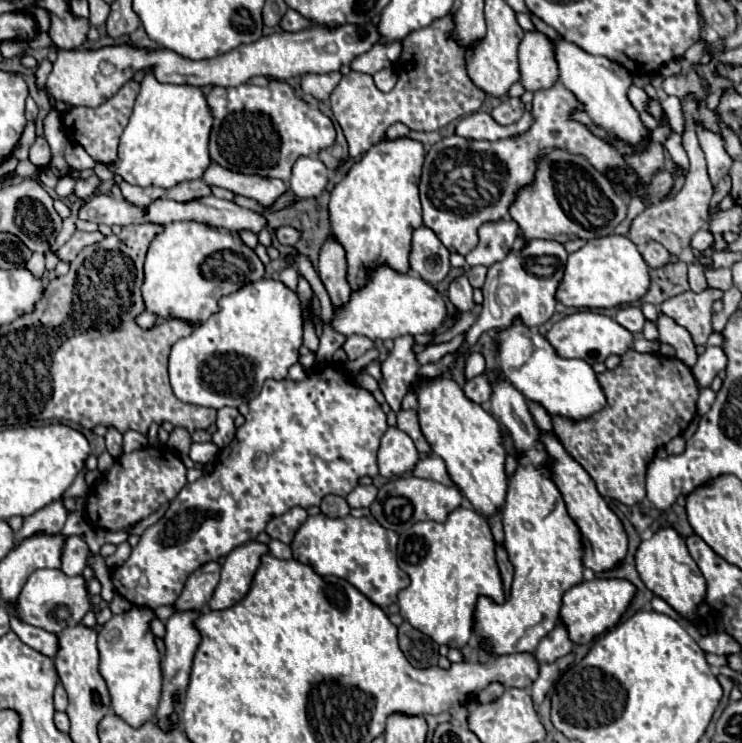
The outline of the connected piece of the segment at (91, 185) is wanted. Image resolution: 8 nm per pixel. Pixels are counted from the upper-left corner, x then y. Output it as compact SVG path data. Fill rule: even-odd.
M90 175L88 179L76 179L76 189L74 189L74 195L76 197L90 197L98 187L100 187L100 177L96 175Z

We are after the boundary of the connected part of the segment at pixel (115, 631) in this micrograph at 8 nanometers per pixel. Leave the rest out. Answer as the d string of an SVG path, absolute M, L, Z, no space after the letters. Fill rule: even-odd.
M132 607L122 615L114 615L104 627L98 629L100 675L108 685L114 713L132 727L140 727L156 715L162 695L162 657L150 629L154 619L156 617L150 607Z

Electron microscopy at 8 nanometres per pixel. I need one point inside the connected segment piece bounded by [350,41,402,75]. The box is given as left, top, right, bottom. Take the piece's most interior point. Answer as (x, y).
(382, 55)

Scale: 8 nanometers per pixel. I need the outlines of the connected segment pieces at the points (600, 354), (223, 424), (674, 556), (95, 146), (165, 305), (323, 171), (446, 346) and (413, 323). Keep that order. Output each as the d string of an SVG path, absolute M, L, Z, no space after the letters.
M582 311L582 313L574 313L574 315L568 315L568 317L560 319L546 333L546 339L554 347L558 357L582 359L590 365L604 363L610 355L624 355L634 341L634 337L628 329L618 325L614 319L610 319L606 315L600 315L600 313L594 313L594 311Z
M222 407L222 409L218 409L218 421L216 421L218 431L212 435L212 441L218 447L226 447L232 441L234 431L236 431L236 427L234 427L236 415L238 415L238 409L234 409L234 407Z
M660 529L652 539L642 541L636 551L636 569L644 585L660 599L664 599L686 621L698 619L698 605L706 599L706 581L698 565L688 553L686 541L674 529Z
M130 79L128 83L124 83L120 87L120 91L110 97L106 103L90 109L90 107L74 107L70 111L66 111L62 115L62 125L64 125L64 133L72 143L78 143L86 149L88 155L92 155L94 161L104 163L108 167L116 165L118 161L118 143L120 143L120 135L132 115L132 107L134 107L134 99L140 91L140 85Z
M178 221L162 227L148 247L142 285L146 309L158 317L206 321L218 313L220 297L264 277L264 265L258 255L240 237L232 237L232 231L198 221Z
M302 157L292 169L290 189L296 197L318 197L328 183L328 167L318 157Z
M460 335L460 337L456 337L456 339L452 339L450 343L440 343L440 345L430 345L430 347L426 347L422 353L418 353L416 357L418 357L418 363L420 365L424 365L424 363L428 363L428 361L438 361L442 355L446 355L446 353L450 353L450 351L456 351L458 347L460 347L460 343L464 341L464 335Z
M382 265L370 275L370 283L354 291L348 305L334 313L334 329L342 335L364 335L368 339L398 339L404 335L426 335L434 333L448 319L446 303L442 295L420 277L402 275Z

